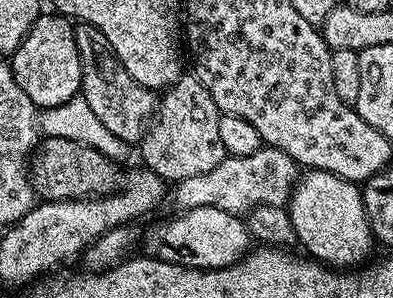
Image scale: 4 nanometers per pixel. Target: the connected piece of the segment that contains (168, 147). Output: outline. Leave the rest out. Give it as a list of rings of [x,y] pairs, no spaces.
[[[183,75],[162,90],[157,101],[157,112],[146,126],[137,148],[143,156],[142,164],[152,169],[168,183],[189,179],[189,175],[205,175],[227,156],[221,143],[220,111],[213,103],[213,95],[194,75]]]

